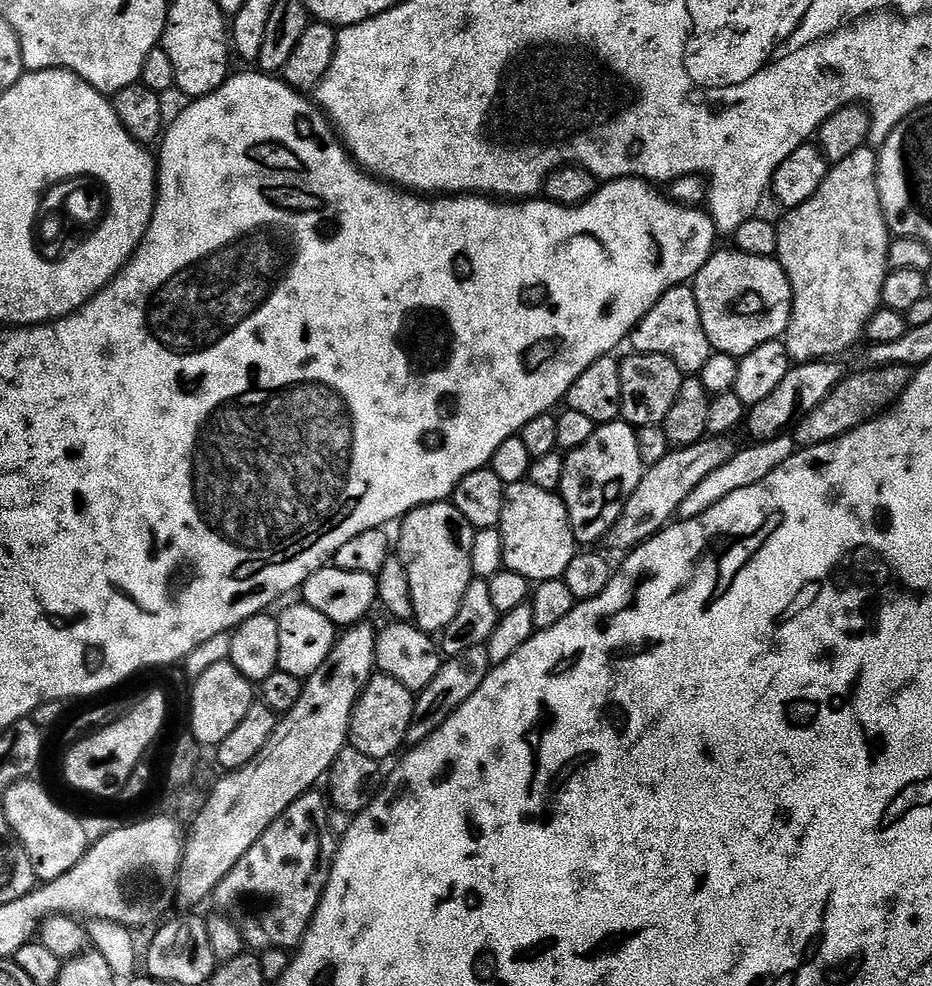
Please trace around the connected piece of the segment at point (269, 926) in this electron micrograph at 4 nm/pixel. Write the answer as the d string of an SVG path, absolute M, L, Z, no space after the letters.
M320 790L306 792L264 831L262 838L258 838L258 842L254 842L254 846L250 846L242 858L238 858L238 866L234 866L234 870L222 878L216 887L214 901L218 907L225 908L229 912L225 913L240 925L240 932L249 949L299 949L324 896L324 887L328 884L332 862L336 858L338 836L332 831L332 812L325 793Z

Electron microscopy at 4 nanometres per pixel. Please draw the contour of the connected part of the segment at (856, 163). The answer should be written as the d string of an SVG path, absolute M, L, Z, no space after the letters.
M871 147L854 150L850 158L842 158L842 162L829 167L825 180L814 191L812 198L797 208L785 211L784 221L779 221L775 259L784 268L792 287L792 313L782 341L790 360L796 364L843 357L843 352L859 336L865 335L868 319L881 307L882 286L890 271L890 233L888 220L880 205L880 191L876 181L877 163L877 153Z

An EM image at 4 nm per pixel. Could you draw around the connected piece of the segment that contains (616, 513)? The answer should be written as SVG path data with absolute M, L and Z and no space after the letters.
M623 419L599 425L587 442L582 442L582 446L571 449L564 456L558 495L564 500L577 545L592 546L595 540L604 540L609 535L645 469L637 429L625 424Z

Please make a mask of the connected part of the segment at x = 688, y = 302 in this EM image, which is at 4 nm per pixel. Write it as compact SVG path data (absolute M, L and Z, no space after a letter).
M691 287L672 288L654 307L638 322L630 337L633 353L662 354L670 358L685 374L698 374L702 366L711 358L714 351L702 330L702 314L698 314L698 302Z

